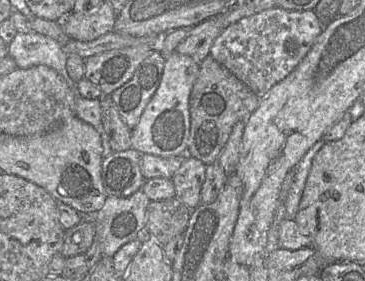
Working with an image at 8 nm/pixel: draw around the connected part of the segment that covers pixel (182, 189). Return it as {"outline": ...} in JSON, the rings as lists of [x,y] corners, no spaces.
{"outline":[[[185,156],[181,166],[171,178],[175,187],[175,198],[192,210],[202,204],[201,189],[205,173],[206,165],[202,161]]]}

